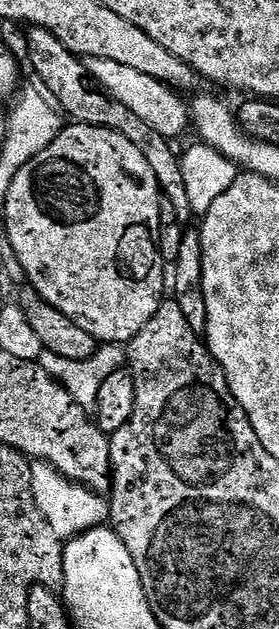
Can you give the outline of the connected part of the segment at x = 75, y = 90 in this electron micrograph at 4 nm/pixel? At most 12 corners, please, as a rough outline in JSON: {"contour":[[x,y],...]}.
{"contour":[[37,26],[26,56],[75,124],[124,134],[148,158],[165,203],[189,225],[171,141],[116,102],[56,34]]}

